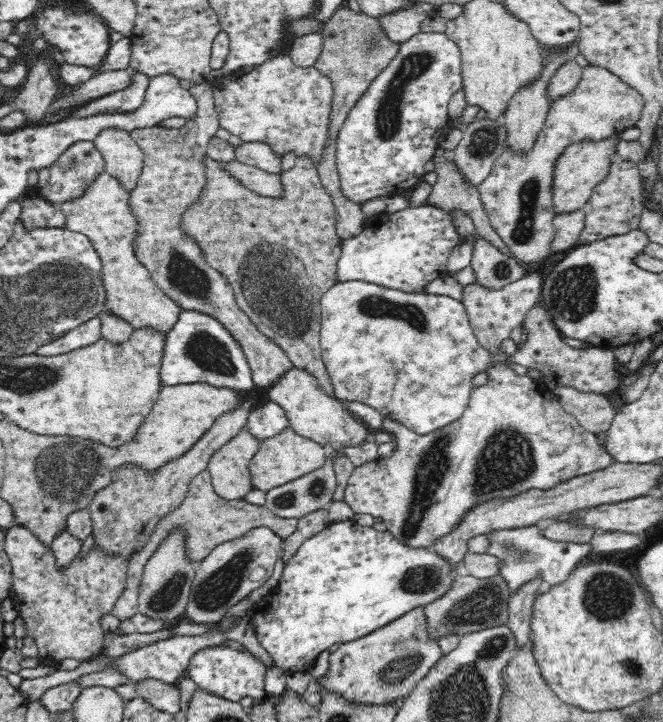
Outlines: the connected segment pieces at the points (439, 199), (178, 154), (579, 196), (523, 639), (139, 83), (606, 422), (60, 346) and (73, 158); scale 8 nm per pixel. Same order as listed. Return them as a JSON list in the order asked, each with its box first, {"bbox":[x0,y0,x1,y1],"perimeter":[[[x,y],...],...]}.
[{"bbox":[426,147,516,259],"perimeter":[[[438,147],[434,152],[434,164],[435,168],[437,168],[438,172],[438,183],[433,186],[430,194],[427,196],[426,204],[428,205],[436,205],[448,212],[452,209],[458,207],[458,209],[462,209],[468,213],[472,217],[475,226],[475,232],[483,237],[483,240],[488,241],[491,245],[493,245],[502,255],[506,255],[510,259],[516,259],[514,253],[502,242],[502,238],[500,238],[490,223],[488,222],[488,216],[484,212],[480,195],[477,189],[474,187],[470,187],[470,185],[466,185],[464,183],[464,178],[461,174],[458,174],[458,171],[455,169],[454,163],[450,159],[450,153],[446,150]]]},{"bbox":[128,81,294,387],"perimeter":[[[213,81],[190,87],[198,101],[194,120],[180,128],[153,126],[131,133],[144,151],[144,166],[136,189],[129,194],[128,208],[137,227],[133,238],[134,256],[143,264],[154,282],[183,310],[206,312],[224,323],[240,341],[246,359],[252,367],[252,379],[258,387],[271,387],[294,368],[288,355],[273,340],[257,329],[251,318],[236,304],[232,287],[226,279],[212,270],[203,259],[197,244],[180,230],[184,209],[206,186],[203,156],[212,136],[221,127],[212,92]]]},{"bbox":[551,137,616,215],"perimeter":[[[609,137],[598,142],[576,142],[567,146],[565,151],[555,160],[553,166],[551,199],[553,205],[553,215],[568,214],[576,210],[586,209],[591,194],[609,171],[612,160],[616,157],[616,140]]]},{"bbox":[507,578,551,650],"perimeter":[[[541,578],[526,582],[516,594],[509,598],[507,627],[513,632],[516,649],[524,650],[531,642],[532,605],[537,594],[551,586]]]},{"bbox":[66,71,149,119],"perimeter":[[[136,71],[134,84],[130,84],[128,88],[86,101],[70,109],[66,116],[68,119],[88,118],[99,114],[129,113],[136,110],[143,103],[149,80],[148,76]]]},{"bbox":[554,386,618,434],"perimeter":[[[559,386],[554,390],[563,410],[574,416],[588,432],[605,434],[611,428],[618,409],[612,407],[605,395],[580,393],[569,387]]]},{"bbox":[37,318,101,356],"perimeter":[[[99,318],[90,319],[84,324],[80,324],[67,332],[64,336],[43,344],[37,348],[38,354],[50,356],[82,348],[87,344],[92,344],[95,340],[100,338],[101,324]]]},{"bbox":[38,141,104,207],"perimeter":[[[94,141],[75,142],[49,166],[49,182],[38,190],[38,194],[46,202],[56,207],[72,202],[72,200],[78,200],[104,172],[104,168],[103,154],[95,147]]]}]

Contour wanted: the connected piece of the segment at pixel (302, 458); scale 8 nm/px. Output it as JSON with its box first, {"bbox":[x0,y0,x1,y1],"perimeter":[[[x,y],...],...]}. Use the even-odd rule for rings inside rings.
{"bbox":[248,427,330,492],"perimeter":[[[291,427],[284,428],[276,436],[261,440],[259,443],[258,452],[248,464],[248,474],[253,488],[262,492],[268,492],[324,466],[324,462],[330,456],[328,447],[294,433]]]}

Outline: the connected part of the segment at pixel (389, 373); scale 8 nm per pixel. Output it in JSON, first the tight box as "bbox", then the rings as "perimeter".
{"bbox":[319,282,519,435],"perimeter":[[[340,282],[336,283],[320,300],[321,306],[321,327],[319,328],[319,343],[321,346],[321,359],[329,374],[330,383],[334,387],[334,396],[342,402],[358,402],[374,408],[386,419],[401,423],[406,429],[412,430],[420,435],[434,433],[440,428],[455,422],[466,411],[469,404],[470,392],[472,392],[472,377],[479,372],[485,372],[490,363],[506,361],[507,358],[516,352],[519,347],[511,337],[502,343],[500,354],[488,352],[476,338],[470,319],[468,318],[464,304],[450,296],[436,295],[432,293],[411,294],[400,290],[384,288],[367,282]]]}

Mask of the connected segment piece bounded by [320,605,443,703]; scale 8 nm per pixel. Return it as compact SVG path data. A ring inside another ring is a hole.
M416 605L386 626L378 627L358 640L341 644L330 654L329 671L320 683L342 693L350 701L360 703L385 703L406 698L417 682L443 658L437 641L428 635L428 617L424 608L424 605Z

